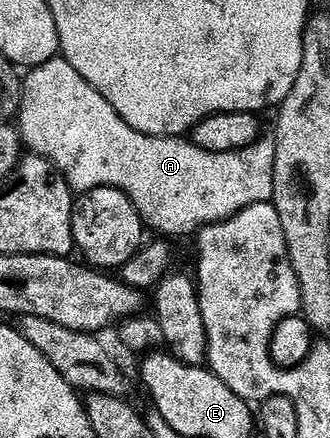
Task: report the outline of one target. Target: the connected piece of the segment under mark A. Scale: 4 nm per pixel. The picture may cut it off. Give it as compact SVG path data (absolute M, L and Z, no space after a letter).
M55 55L52 61L43 61L36 69L27 73L23 90L19 93L19 125L17 133L28 145L32 154L45 158L75 188L75 191L95 189L98 185L108 185L120 189L131 201L138 220L148 230L156 229L156 234L181 233L185 229L196 230L212 221L220 221L232 213L256 204L255 173L246 152L218 153L205 151L191 144L190 140L175 135L154 137L131 129L118 115L106 99L94 87L85 83L73 67L62 56Z

